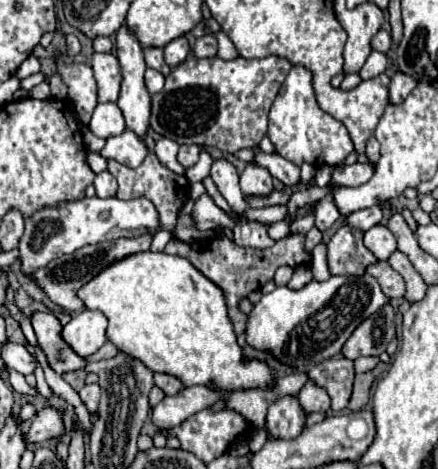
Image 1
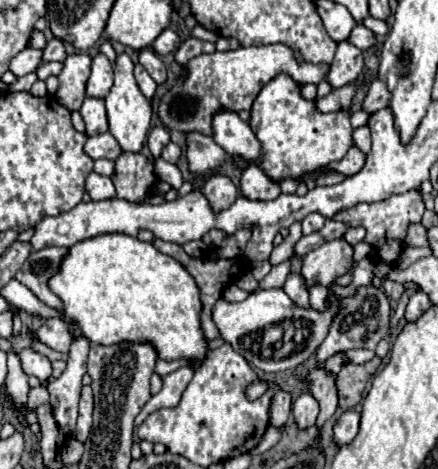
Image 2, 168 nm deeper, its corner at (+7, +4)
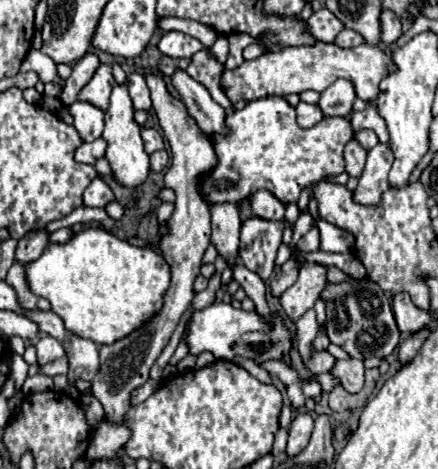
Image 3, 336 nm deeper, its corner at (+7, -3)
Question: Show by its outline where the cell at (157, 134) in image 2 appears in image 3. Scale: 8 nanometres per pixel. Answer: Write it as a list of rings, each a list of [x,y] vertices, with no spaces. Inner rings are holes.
[[[144,127],[142,129],[142,139],[144,139],[144,149],[146,149],[148,155],[158,151],[158,149],[164,149],[164,139],[156,129],[146,129]]]

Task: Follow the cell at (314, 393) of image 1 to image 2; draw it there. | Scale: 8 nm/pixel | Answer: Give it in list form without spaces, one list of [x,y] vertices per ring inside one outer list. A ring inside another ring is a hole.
[[[302,394],[296,398],[296,402],[292,404],[292,414],[296,420],[296,426],[300,430],[306,430],[310,426],[314,426],[316,416],[318,416],[318,402],[312,394]]]

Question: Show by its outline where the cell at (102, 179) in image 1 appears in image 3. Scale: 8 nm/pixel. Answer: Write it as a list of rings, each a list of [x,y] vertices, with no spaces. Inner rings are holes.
[[[96,177],[84,191],[84,205],[88,207],[106,207],[112,201],[116,201],[116,197],[112,189],[106,185],[106,181],[100,177]]]

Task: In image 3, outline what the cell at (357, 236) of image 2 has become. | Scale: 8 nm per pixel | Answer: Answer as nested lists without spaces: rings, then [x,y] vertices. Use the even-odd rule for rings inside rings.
[[[310,197],[310,203],[308,203],[308,209],[320,229],[320,251],[328,251],[328,253],[350,253],[352,247],[354,247],[354,235],[344,231],[344,229],[338,229],[336,225],[324,221],[318,213],[318,203],[314,197]]]

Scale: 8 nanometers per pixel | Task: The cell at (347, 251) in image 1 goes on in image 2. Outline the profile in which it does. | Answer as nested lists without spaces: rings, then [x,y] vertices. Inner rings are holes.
[[[338,238],[312,250],[302,262],[302,276],[308,286],[328,286],[336,276],[344,274],[352,264],[352,246]]]

